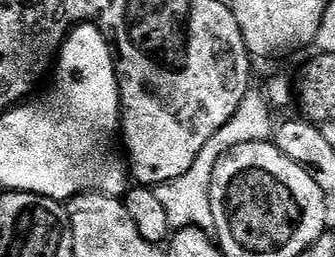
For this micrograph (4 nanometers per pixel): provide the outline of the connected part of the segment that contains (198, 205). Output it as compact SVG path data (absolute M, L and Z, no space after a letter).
M252 87L247 91L241 105L238 106L237 113L205 143L204 148L198 153L196 161L193 161L193 165L186 173L169 183L158 184L154 188L157 193L157 201L164 206L172 228L199 227L206 231L214 228L211 201L213 169L221 156L237 145L270 142L275 128L275 121L272 121L271 114L273 111L266 94L260 88L258 90L257 87Z

